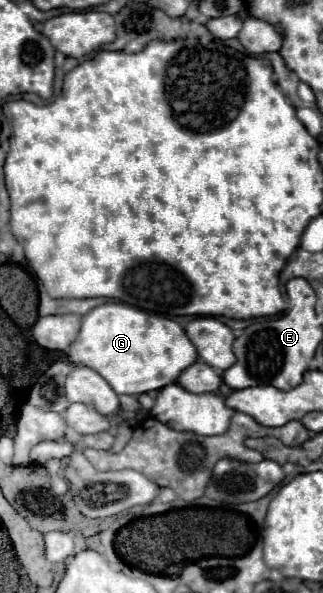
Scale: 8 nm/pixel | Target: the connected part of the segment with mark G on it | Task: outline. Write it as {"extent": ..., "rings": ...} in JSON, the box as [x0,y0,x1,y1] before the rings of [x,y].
{"extent":[68,298,196,396],"rings":[[[108,298],[104,300],[108,302],[102,302],[102,306],[96,306],[94,310],[82,316],[82,326],[80,326],[78,338],[70,344],[68,358],[74,366],[88,366],[98,374],[102,374],[102,378],[106,378],[106,382],[112,386],[116,394],[140,396],[144,392],[160,390],[162,386],[176,382],[178,374],[196,360],[196,350],[192,342],[186,338],[184,328],[172,318],[150,314],[118,300]]]}

